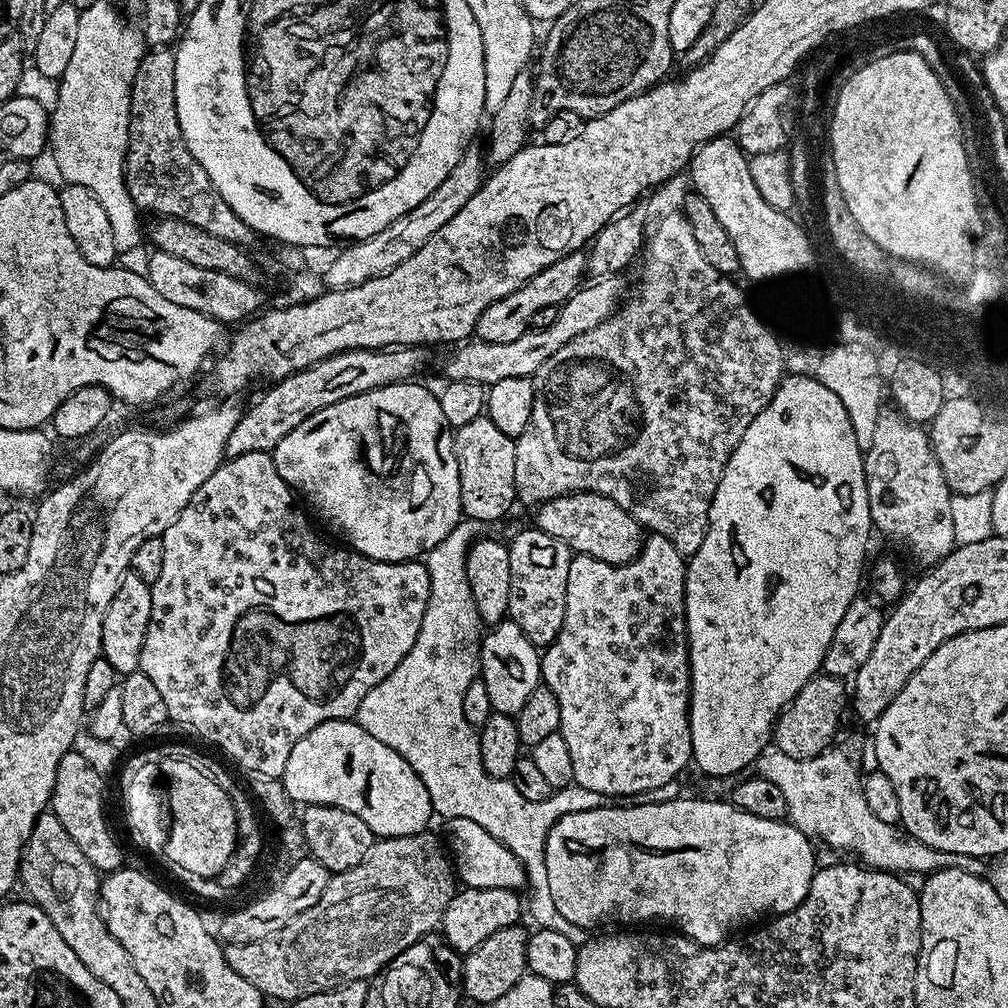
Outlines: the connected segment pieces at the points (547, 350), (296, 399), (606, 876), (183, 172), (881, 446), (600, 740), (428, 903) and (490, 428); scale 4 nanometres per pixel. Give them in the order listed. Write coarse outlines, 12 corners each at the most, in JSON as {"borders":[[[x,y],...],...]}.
{"borders":[[[620,276],[581,287],[551,326],[514,342],[453,347],[448,380],[485,386],[535,377],[566,342],[602,326],[625,295]],[[424,346],[359,348],[275,381],[225,457],[271,454],[310,414],[411,381]],[[724,800],[595,808],[545,842],[558,911],[703,948],[818,861]],[[176,53],[132,84],[127,182],[141,213],[248,246],[254,233],[190,154]],[[881,407],[873,529],[927,570],[957,547],[929,433]],[[579,554],[540,675],[573,781],[692,760],[686,558]],[[441,837],[377,839],[262,942],[224,944],[265,998],[371,981],[454,895]],[[487,415],[455,429],[461,513],[517,503],[515,439]]]}

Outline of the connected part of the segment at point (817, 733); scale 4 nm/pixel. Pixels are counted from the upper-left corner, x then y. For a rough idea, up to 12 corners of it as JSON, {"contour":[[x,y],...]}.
{"contour":[[813,676],[776,720],[775,751],[799,760],[837,739],[843,679]]}

